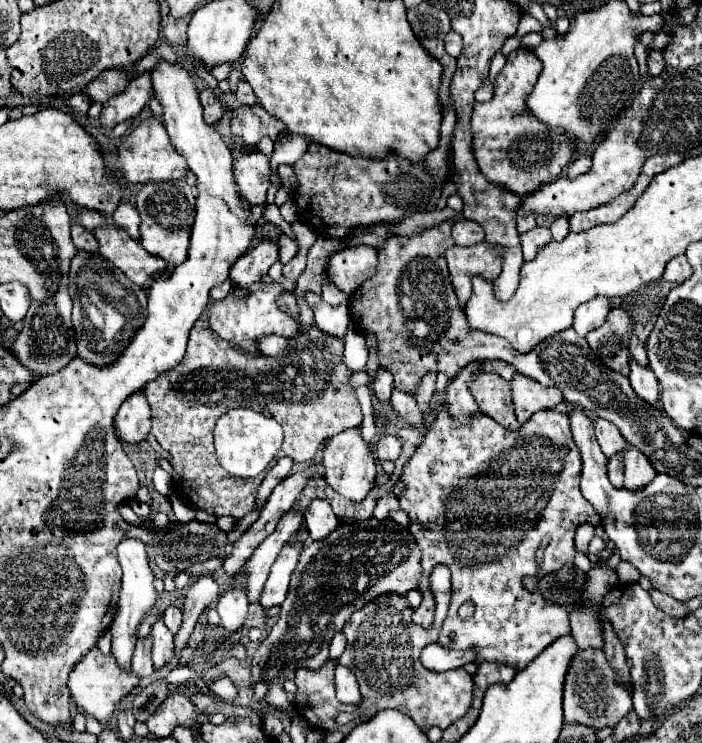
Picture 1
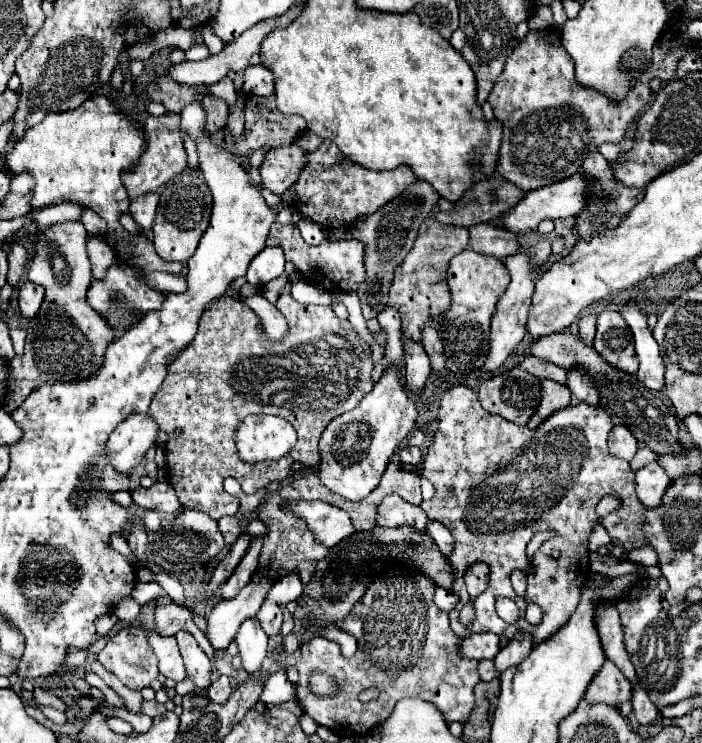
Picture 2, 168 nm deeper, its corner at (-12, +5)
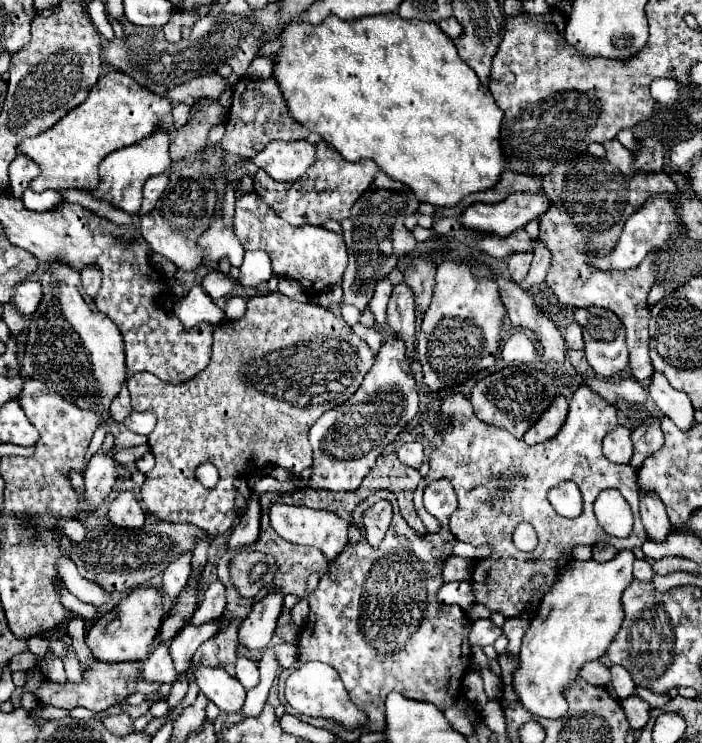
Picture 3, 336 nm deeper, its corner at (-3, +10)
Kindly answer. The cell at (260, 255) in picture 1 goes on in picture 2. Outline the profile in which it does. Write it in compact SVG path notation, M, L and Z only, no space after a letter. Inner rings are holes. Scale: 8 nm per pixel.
M280 247L262 249L250 263L246 279L250 285L264 285L284 273L284 251Z

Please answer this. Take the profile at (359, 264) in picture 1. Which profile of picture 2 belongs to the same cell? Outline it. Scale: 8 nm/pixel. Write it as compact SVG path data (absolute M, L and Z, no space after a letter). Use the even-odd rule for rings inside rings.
M276 221L268 233L266 247L282 247L286 261L294 263L296 271L302 277L324 285L328 291L340 291L340 289L356 291L358 283L364 281L364 245L360 245L360 241L356 239L350 239L350 241L324 239L320 245L308 247L296 225L282 225Z

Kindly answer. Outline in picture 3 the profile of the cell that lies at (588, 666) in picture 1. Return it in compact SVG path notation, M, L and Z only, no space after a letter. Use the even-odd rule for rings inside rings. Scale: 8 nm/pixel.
M593 660L593 662L587 662L583 666L583 672L581 672L581 678L593 686L599 686L599 688L607 688L611 684L611 672L609 668L599 662L599 660Z

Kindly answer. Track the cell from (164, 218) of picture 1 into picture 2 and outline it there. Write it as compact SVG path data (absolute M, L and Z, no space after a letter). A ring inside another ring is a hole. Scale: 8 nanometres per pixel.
M184 173L178 179L168 181L160 191L160 207L156 211L156 219L152 225L152 241L156 253L164 261L186 263L194 255L198 241L204 229L208 227L210 213L212 213L212 193L200 175Z

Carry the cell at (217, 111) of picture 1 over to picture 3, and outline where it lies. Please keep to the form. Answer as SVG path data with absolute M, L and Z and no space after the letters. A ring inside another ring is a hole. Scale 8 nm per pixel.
M199 100L199 102L195 102L191 106L191 118L189 118L189 122L183 128L177 130L177 134L175 134L173 142L171 142L171 158L173 160L181 160L187 154L193 154L193 152L199 152L201 148L205 148L209 130L215 124L225 124L225 120L227 120L227 110L219 102L215 102L215 100Z

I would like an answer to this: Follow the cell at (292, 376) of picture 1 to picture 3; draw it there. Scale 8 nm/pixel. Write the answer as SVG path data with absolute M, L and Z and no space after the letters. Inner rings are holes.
M281 292L249 296L247 310L239 320L225 320L213 326L211 362L195 378L167 384L153 374L137 372L129 378L133 410L153 410L157 426L149 434L149 448L155 454L155 468L141 486L141 500L149 514L165 522L189 522L211 536L225 534L237 520L235 480L243 474L257 474L267 466L279 466L299 476L311 466L311 446L307 432L327 410L347 402L361 386L365 372L373 366L373 354L365 340L333 310L311 302L293 302ZM211 462L219 470L219 484L205 488L195 478L195 468Z

